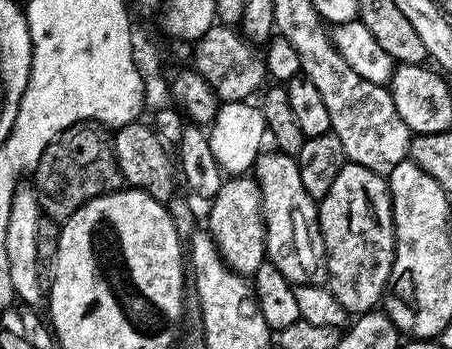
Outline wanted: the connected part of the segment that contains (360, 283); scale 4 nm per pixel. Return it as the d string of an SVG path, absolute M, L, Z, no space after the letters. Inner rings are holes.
M345 163L337 175L329 195L325 195L317 205L319 235L323 238L322 252L325 256L327 271L326 284L331 294L347 309L348 314L368 313L382 302L383 291L393 267L395 258L395 224L391 214L391 193L387 189L387 178L384 174L369 171L354 163Z

